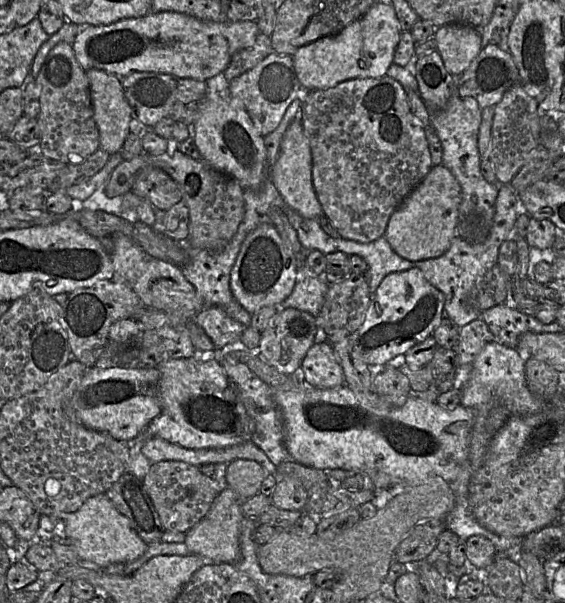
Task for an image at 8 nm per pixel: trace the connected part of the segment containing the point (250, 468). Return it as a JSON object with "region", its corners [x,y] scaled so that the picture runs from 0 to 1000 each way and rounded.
{"region":[[[416,761],[402,769],[400,794],[407,808],[428,829],[462,818],[462,804],[474,783],[446,761]]]}

